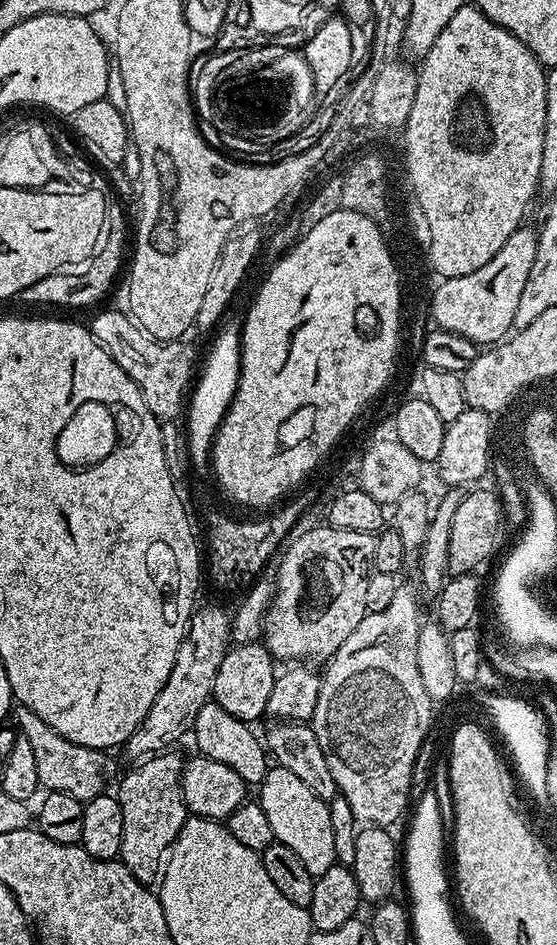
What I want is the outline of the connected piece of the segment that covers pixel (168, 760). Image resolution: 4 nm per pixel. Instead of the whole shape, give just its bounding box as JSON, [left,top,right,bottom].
[118,750,189,885]

